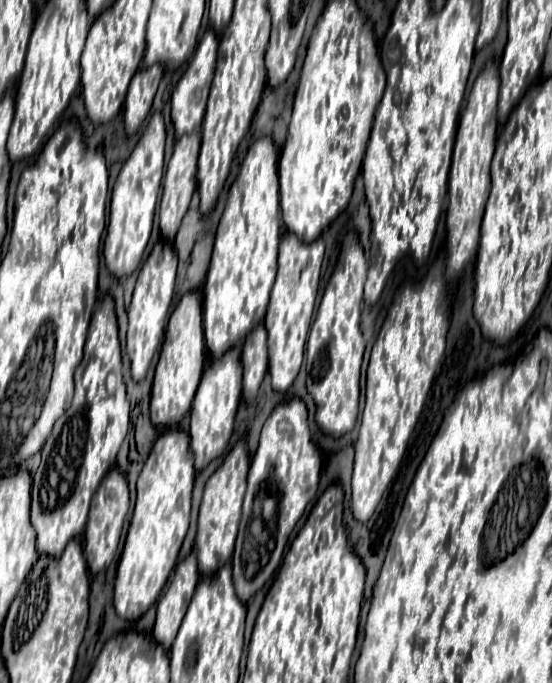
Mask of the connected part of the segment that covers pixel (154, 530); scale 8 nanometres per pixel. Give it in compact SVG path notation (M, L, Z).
M168 429L158 437L138 477L138 499L118 563L114 587L114 609L118 617L138 621L166 585L190 525L194 475L196 469L188 449L188 435L180 429Z

